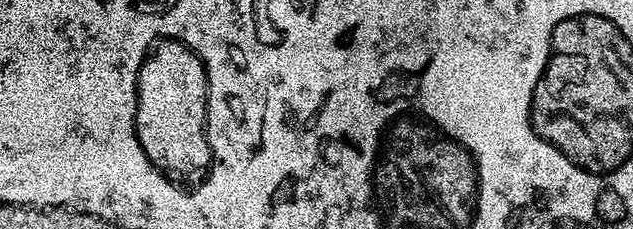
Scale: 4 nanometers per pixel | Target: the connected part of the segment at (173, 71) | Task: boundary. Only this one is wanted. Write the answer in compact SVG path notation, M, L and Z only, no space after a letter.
M163 39L150 48L138 74L138 104L134 118L140 149L167 177L205 172L210 165L208 80L202 58L178 39Z

